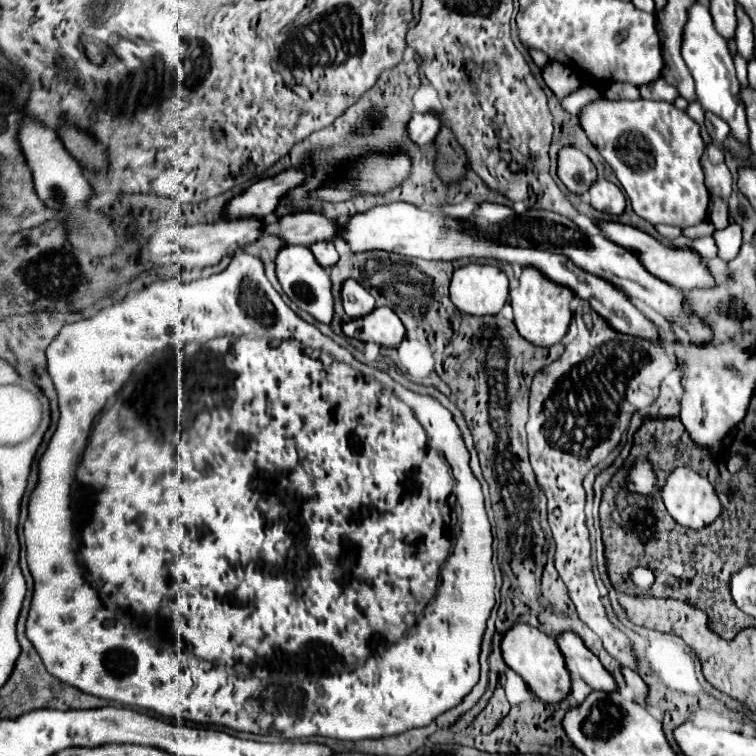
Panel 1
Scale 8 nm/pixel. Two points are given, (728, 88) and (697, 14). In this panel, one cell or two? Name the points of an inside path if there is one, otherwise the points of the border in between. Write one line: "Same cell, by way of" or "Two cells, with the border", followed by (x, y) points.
Same cell, by way of (710, 82)

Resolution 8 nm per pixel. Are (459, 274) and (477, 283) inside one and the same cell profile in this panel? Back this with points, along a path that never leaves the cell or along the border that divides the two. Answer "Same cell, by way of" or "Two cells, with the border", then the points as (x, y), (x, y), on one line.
Same cell, by way of (468, 281)

